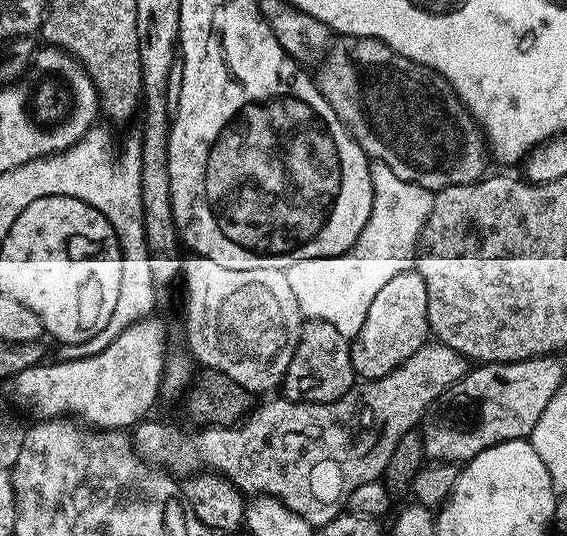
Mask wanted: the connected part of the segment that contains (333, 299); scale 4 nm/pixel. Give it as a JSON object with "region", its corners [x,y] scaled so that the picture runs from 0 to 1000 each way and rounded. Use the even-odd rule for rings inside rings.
{"region":[[[654,304],[658,345],[658,390],[644,427],[630,450],[608,472],[587,479],[552,479],[510,494],[504,509],[517,554],[524,554],[536,582],[573,595],[614,629],[624,627],[628,606],[640,601],[658,554],[707,509],[727,504],[735,491],[739,440],[753,418],[757,397],[764,397],[769,358],[750,353],[714,330],[700,330],[693,315],[677,304]]]}

